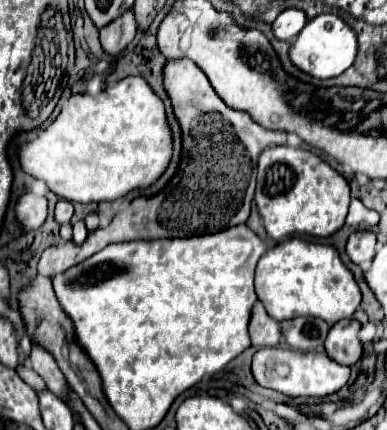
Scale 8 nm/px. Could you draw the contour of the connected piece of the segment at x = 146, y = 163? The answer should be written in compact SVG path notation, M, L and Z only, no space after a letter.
M127 76L113 86L107 86L99 96L77 94L61 108L61 114L43 130L35 140L19 150L21 168L47 182L47 186L63 200L69 202L109 202L127 196L137 188L155 184L171 164L173 156L173 130L167 120L165 104L155 90L139 76Z

